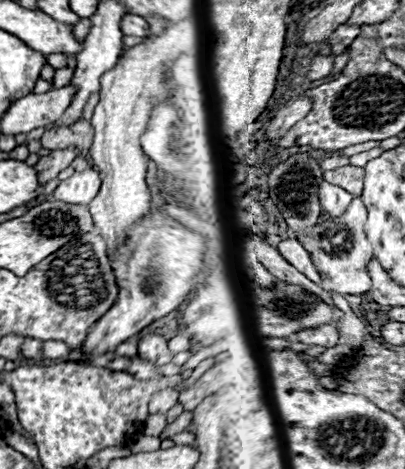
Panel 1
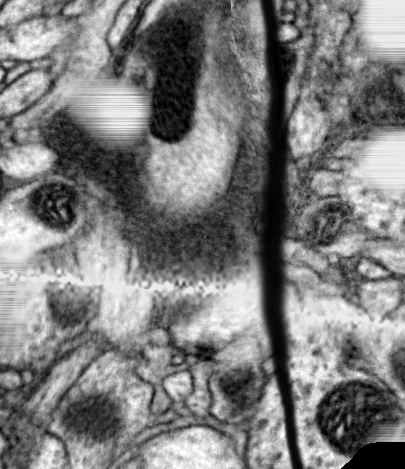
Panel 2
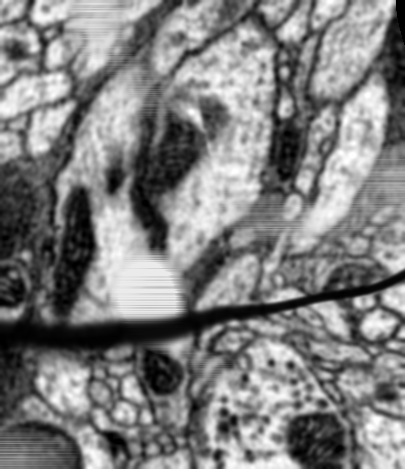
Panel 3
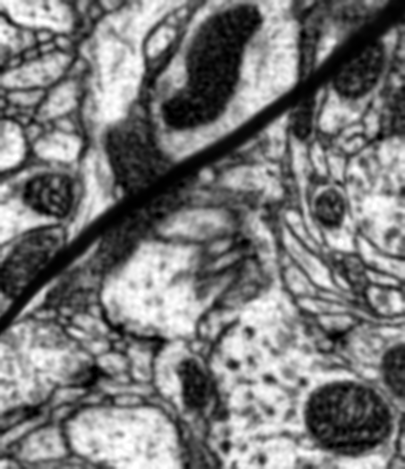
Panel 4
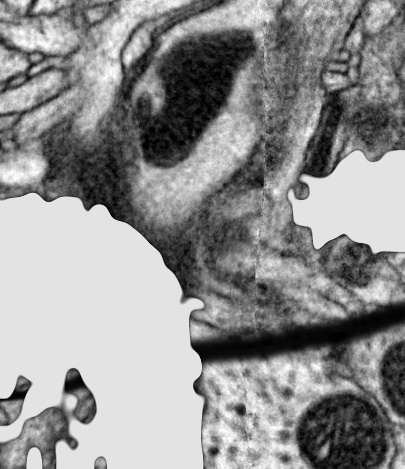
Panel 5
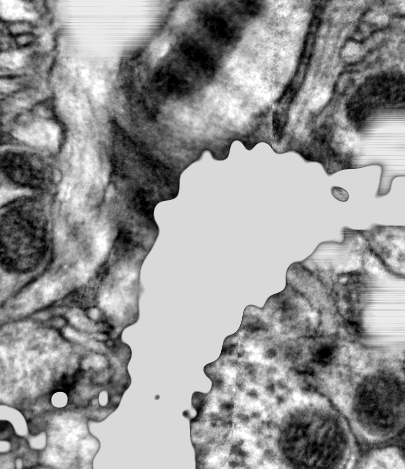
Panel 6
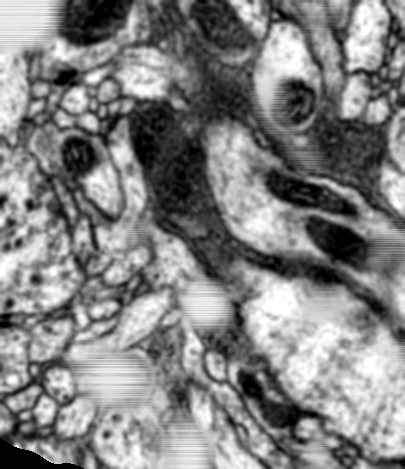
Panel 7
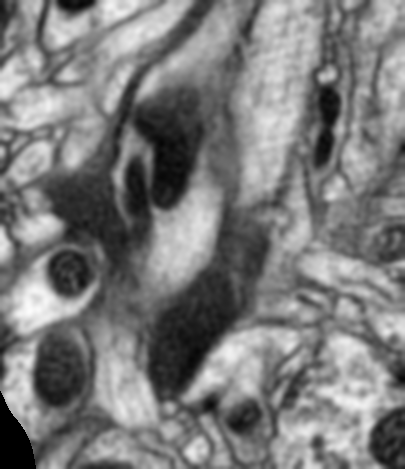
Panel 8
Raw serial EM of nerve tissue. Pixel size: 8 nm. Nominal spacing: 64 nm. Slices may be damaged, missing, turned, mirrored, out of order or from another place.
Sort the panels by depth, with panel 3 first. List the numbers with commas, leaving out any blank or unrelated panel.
3, 7, 8, 2, 5, 4, 6, 1

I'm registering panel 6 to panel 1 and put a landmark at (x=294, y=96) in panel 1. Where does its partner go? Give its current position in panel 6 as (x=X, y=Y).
(x=317, y=78)

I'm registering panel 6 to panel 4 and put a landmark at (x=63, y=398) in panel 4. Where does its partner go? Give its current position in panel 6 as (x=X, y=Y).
(x=43, y=406)

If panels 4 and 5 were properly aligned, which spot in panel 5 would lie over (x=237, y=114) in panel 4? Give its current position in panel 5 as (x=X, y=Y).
(x=210, y=139)

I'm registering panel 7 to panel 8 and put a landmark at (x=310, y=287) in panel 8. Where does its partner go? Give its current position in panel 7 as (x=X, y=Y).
(x=147, y=285)

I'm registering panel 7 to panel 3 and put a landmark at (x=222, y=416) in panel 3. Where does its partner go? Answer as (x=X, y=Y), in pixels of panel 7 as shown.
(x=21, y=196)

